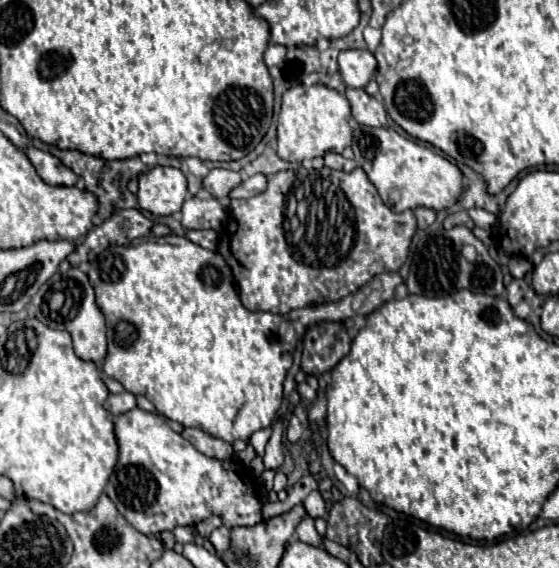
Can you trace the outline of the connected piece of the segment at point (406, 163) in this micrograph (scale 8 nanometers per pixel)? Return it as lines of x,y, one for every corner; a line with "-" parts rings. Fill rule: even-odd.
358,126
354,130
352,140
354,160
358,166
362,166
370,178
370,182
376,186
380,198
388,204
394,212
414,210
418,206
430,208
430,210
446,210
458,202
458,198
464,194
464,176
460,168
452,162
448,162
444,156
436,154
434,150
420,146
392,128
370,128
370,126
-
390,192
398,192
398,200
390,202

